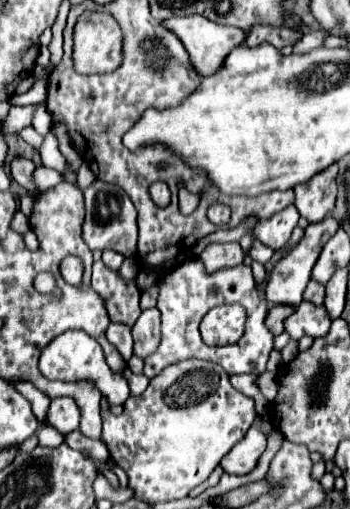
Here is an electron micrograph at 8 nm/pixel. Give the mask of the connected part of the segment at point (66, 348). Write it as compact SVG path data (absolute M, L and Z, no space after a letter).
M65 331L63 335L55 337L41 353L39 369L49 379L61 379L61 381L77 383L82 380L95 381L99 391L106 395L111 405L123 405L130 396L130 389L127 387L127 379L121 377L121 373L115 373L105 363L103 351L85 331Z

